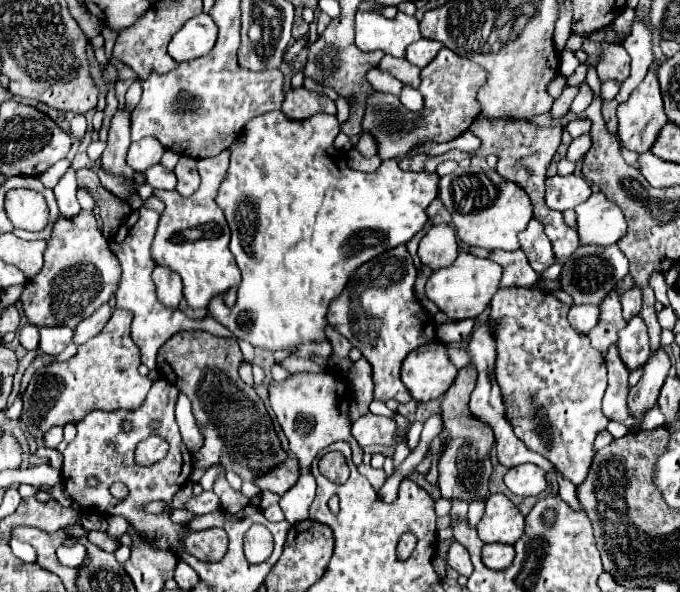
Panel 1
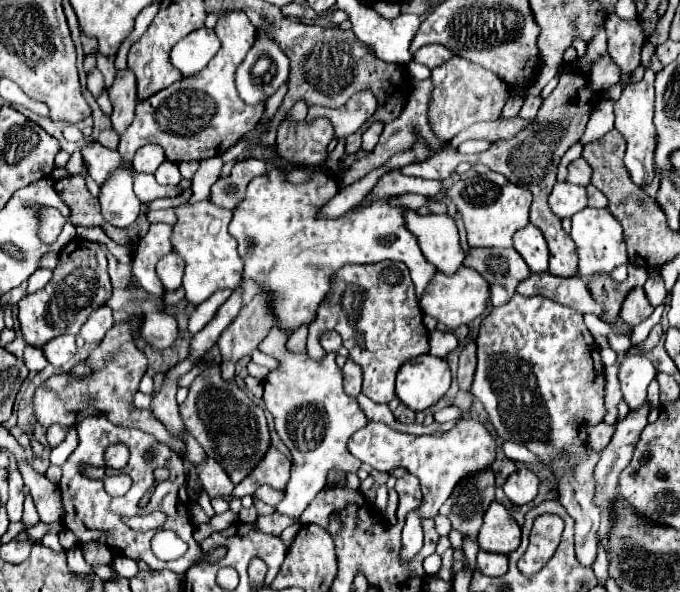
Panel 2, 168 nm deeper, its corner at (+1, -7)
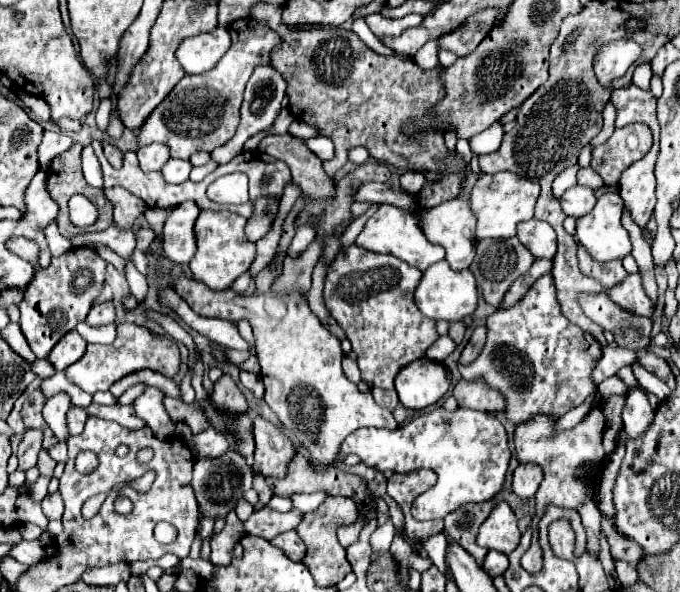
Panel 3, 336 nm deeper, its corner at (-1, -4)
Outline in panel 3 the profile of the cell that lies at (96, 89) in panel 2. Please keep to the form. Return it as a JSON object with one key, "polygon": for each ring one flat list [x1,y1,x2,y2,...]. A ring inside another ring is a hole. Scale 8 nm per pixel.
{"polygon":[[103,100,97,110,97,128,101,132,105,132,109,126,109,114,111,114,111,100]]}

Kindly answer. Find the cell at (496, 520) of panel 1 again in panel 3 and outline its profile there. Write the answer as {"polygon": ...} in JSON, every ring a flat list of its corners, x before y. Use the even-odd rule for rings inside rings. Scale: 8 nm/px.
{"polygon":[[497,500,487,520,481,524,477,534,477,544,489,550,499,550,509,554,517,548,521,532,517,528,517,518,505,500]]}

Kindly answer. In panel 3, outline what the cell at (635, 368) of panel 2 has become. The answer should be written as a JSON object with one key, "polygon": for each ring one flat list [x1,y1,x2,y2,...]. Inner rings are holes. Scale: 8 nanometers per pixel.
{"polygon":[[631,388,627,392,627,402,623,408,623,424,625,424,625,434,629,440,641,438,649,426,653,424,655,410,649,406,647,394,639,388]]}

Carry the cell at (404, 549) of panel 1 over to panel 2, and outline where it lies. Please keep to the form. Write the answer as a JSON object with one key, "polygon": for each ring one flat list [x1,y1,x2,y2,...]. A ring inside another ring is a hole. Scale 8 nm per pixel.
{"polygon":[[461,419,449,433,443,437,431,437,431,435,409,435,391,429,389,425,381,421,369,421,363,429,359,429,349,439,349,451,363,463,371,465,377,471,391,471,395,467,405,467,409,473,413,473,421,481,423,501,417,513,411,513,407,517,407,523,403,527,401,535,401,551,399,557,403,563,411,561,419,549,423,547,423,533,421,533,421,517,435,517,439,513,439,507,443,501,451,495,453,487,463,479,465,475,471,475,479,469,485,469,495,459,495,441,491,433,477,421,465,421]]}

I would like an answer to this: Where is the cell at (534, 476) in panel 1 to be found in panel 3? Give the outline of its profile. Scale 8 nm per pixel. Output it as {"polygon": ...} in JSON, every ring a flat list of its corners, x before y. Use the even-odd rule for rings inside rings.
{"polygon":[[519,464,513,474,513,492,519,498,531,498,535,496,539,484,543,480,543,470,539,464]]}

